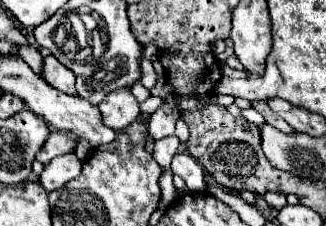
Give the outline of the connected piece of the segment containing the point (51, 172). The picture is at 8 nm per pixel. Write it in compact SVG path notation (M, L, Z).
M69 153L47 163L43 173L39 175L39 181L47 191L55 191L69 183L71 179L77 179L77 175L81 175L81 161L77 159L75 153Z

